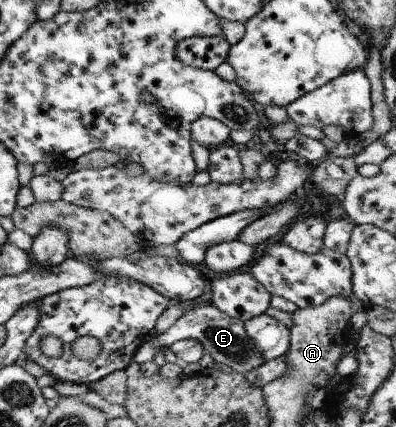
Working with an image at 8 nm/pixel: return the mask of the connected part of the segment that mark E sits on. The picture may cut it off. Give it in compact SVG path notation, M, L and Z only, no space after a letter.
M210 302L183 312L168 330L165 330L159 336L152 336L146 344L140 345L132 355L132 360L139 365L152 361L154 354L157 354L160 349L168 348L173 342L184 339L197 340L202 345L203 352L208 353L214 362L224 364L224 366L228 366L232 371L241 375L249 373L263 363L261 354L258 350L254 350L254 344L245 331L243 322L220 312Z

